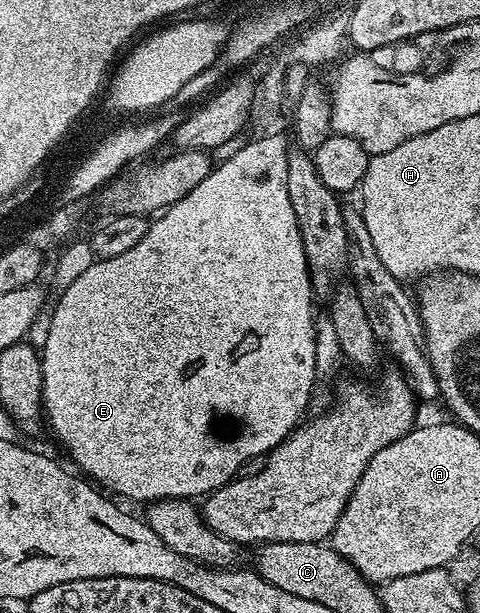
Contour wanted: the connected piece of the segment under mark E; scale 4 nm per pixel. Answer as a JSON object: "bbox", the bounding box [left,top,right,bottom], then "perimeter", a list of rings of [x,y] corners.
{"bbox":[40,134,319,504],"perimeter":[[[269,134],[266,138],[257,138],[254,142],[249,142],[246,146],[241,146],[222,166],[214,165],[209,174],[202,180],[183,200],[165,207],[150,221],[147,232],[143,235],[143,240],[139,244],[134,244],[127,252],[120,256],[111,256],[110,258],[97,258],[91,264],[91,268],[83,273],[83,276],[75,280],[73,284],[65,288],[61,293],[61,299],[57,302],[53,314],[48,317],[50,322],[50,331],[47,332],[47,342],[45,346],[40,347],[41,367],[43,368],[43,392],[41,400],[43,403],[43,414],[49,418],[49,426],[57,433],[59,441],[65,445],[67,453],[73,457],[73,462],[78,466],[76,469],[82,475],[88,476],[98,487],[112,492],[118,499],[130,498],[133,502],[148,504],[150,502],[160,502],[163,498],[188,498],[190,500],[201,500],[206,496],[218,490],[219,487],[225,486],[232,482],[234,478],[242,473],[245,463],[253,458],[260,458],[268,455],[270,450],[287,437],[292,430],[297,429],[299,423],[306,417],[305,409],[309,406],[309,401],[313,398],[313,385],[319,381],[319,375],[315,368],[315,328],[313,327],[315,317],[315,295],[313,285],[309,279],[309,265],[307,256],[303,252],[303,240],[299,236],[299,228],[295,220],[295,208],[291,208],[291,196],[287,196],[287,156],[291,149],[291,142],[281,134]]]}

